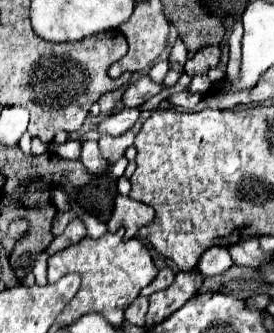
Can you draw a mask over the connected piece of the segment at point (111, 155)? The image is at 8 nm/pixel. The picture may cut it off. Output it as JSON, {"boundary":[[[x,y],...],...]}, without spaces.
{"boundary":[[[130,129],[130,131],[126,131],[126,133],[120,135],[120,137],[106,137],[106,135],[104,135],[104,137],[98,141],[102,157],[104,157],[110,165],[114,165],[120,157],[124,157],[126,149],[134,143],[136,135],[138,135],[138,129]]]}

